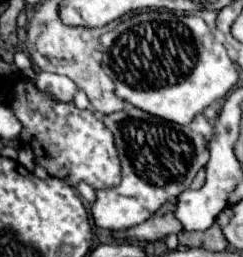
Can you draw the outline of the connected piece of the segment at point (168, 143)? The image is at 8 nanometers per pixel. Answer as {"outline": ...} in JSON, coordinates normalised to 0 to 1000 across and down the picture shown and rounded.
{"outline":[[[531,416],[490,440],[432,447],[424,471],[473,525],[498,611],[506,704],[473,735],[473,759],[547,767],[572,782],[572,805],[498,805],[490,782],[449,782],[449,743],[407,743],[407,782],[383,798],[383,860],[424,891],[506,899],[605,860],[671,790],[728,774],[761,735],[778,735],[802,673],[860,623],[852,560],[868,545],[877,494],[835,444],[802,451],[778,486],[720,486],[580,424]]]}

